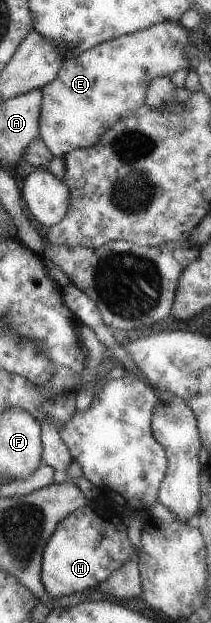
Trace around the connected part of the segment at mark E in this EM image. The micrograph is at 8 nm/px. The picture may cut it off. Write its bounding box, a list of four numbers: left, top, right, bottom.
[38,21,193,157]

